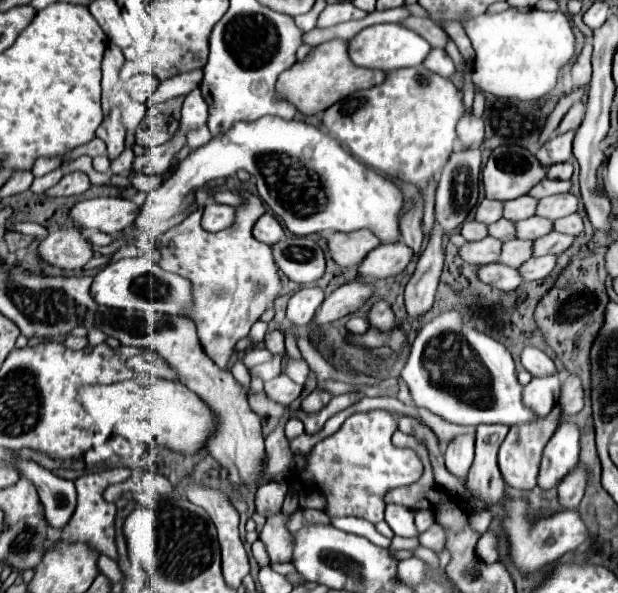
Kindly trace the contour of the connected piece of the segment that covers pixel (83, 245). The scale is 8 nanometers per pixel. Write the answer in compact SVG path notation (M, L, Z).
M58 228L50 232L38 246L38 254L64 270L82 270L84 264L94 256L92 244L80 228Z

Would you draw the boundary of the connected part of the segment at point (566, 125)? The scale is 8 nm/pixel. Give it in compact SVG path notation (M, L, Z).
M576 102L576 104L574 104L570 110L568 110L568 114L564 116L564 120L560 122L558 132L576 130L576 128L582 124L582 120L584 120L584 110L586 110L586 106L584 106L582 102Z

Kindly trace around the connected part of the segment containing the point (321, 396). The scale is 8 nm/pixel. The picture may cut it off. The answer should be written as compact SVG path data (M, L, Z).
M314 390L310 396L306 396L304 398L304 402L302 402L302 412L306 412L306 414L316 414L316 412L320 412L328 402L330 402L330 394L326 392L326 390Z

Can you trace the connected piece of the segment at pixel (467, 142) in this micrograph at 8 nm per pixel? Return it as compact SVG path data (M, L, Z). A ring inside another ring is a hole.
M470 112L464 114L456 130L462 148L480 148L484 142L484 122L480 118L474 118Z

